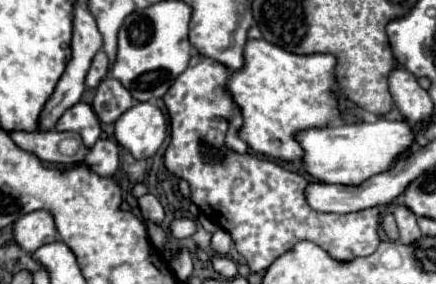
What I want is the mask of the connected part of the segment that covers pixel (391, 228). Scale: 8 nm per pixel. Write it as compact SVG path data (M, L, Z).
M385 214L385 216L383 216L383 222L381 222L381 226L383 226L383 230L385 230L385 234L387 234L387 238L389 238L389 240L397 240L397 238L399 238L397 224L395 224L395 218L393 218L393 214Z

